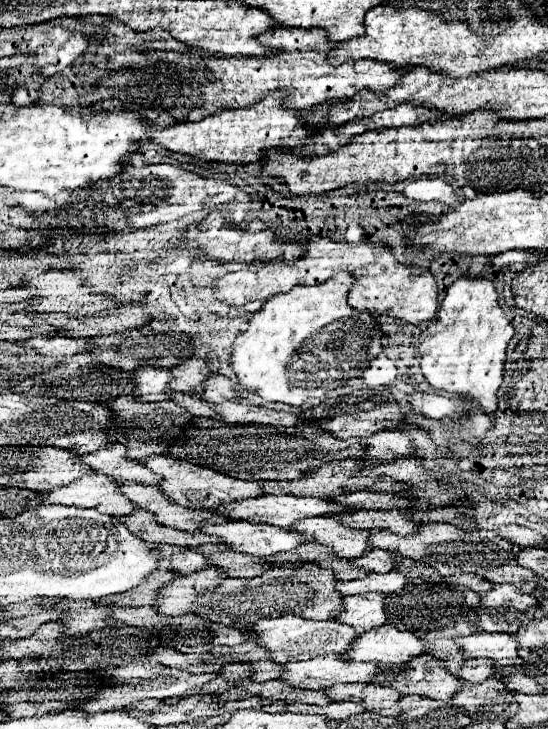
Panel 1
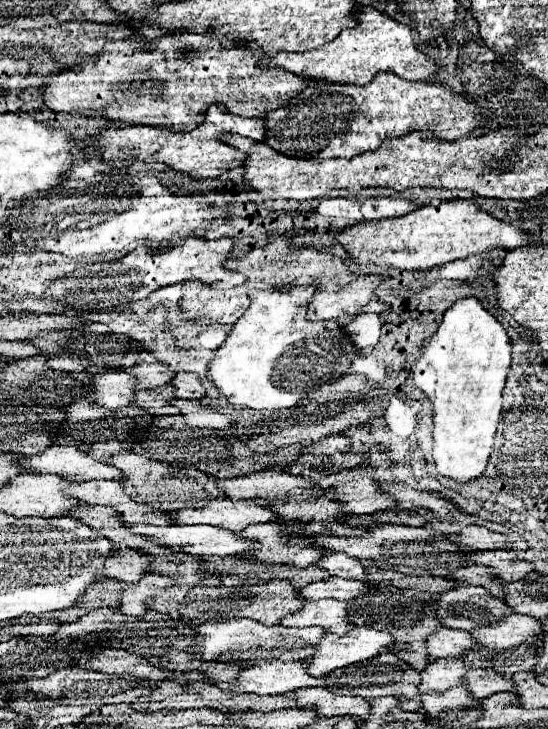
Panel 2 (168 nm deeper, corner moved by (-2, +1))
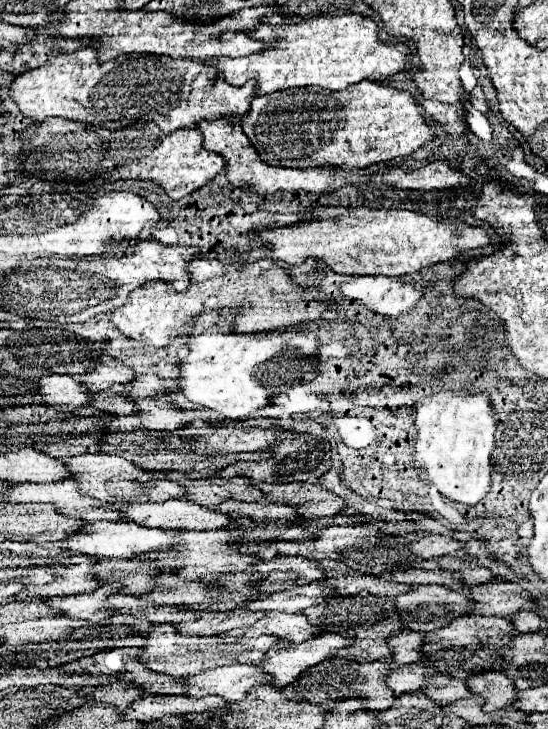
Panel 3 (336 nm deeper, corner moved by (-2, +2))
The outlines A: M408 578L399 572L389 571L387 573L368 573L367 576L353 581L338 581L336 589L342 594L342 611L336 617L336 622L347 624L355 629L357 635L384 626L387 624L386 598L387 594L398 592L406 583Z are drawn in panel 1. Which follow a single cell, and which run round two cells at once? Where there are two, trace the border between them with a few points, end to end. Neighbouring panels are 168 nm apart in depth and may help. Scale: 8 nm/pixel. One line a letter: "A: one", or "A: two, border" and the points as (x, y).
A: two, border (386, 595), (379, 592), (367, 592), (342, 597)

